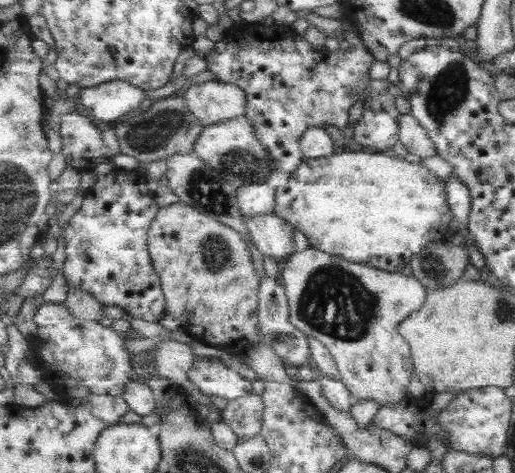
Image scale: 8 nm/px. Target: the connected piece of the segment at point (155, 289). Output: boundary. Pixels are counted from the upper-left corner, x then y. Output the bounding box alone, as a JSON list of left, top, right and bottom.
[62,172,167,322]

